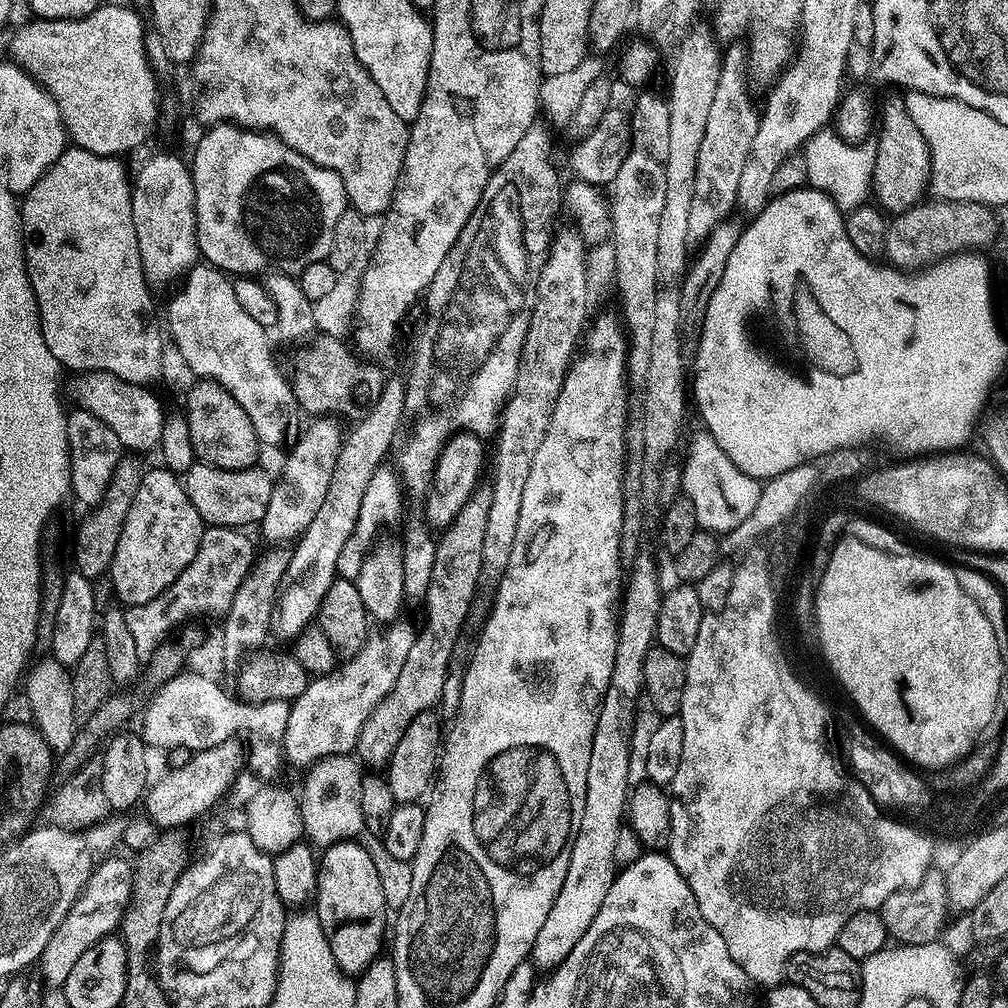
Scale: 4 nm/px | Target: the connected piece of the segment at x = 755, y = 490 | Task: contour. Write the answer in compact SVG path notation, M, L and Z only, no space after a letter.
M706 430L699 431L693 434L682 463L682 492L693 502L701 529L713 534L727 534L750 518L754 506L758 506L762 484L757 477L738 470L711 434Z

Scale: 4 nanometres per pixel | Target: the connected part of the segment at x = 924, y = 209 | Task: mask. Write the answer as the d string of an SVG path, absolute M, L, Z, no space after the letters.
M929 201L921 202L889 219L884 236L884 252L891 265L914 270L993 239L994 216L987 205L967 204L964 201Z

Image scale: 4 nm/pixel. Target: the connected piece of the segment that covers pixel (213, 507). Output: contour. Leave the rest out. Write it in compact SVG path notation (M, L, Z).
M195 462L183 473L182 483L194 510L198 510L205 525L213 528L243 529L248 526L244 524L259 525L260 519L266 514L266 506L270 506L274 480L262 468L257 466L242 470L226 470Z

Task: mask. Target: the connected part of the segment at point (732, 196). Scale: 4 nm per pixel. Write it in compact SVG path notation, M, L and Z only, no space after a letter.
M736 52L729 54L722 60L718 86L714 90L714 102L710 102L710 115L706 121L706 135L702 138L702 150L698 150L698 174L694 174L694 199L690 202L690 215L686 225L688 243L692 246L703 245L715 228L729 219L728 216L736 208L738 198L738 181L742 179L742 166L746 166L746 158L752 149L754 134L758 134L760 116L752 109L752 102L748 98L746 80L746 60Z

